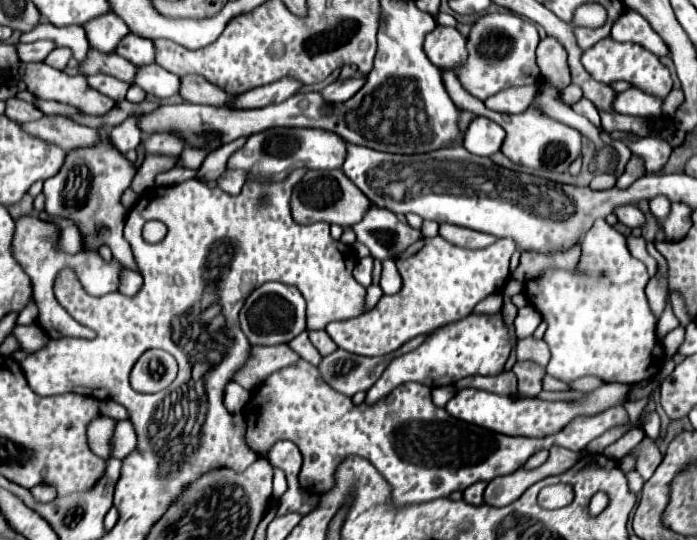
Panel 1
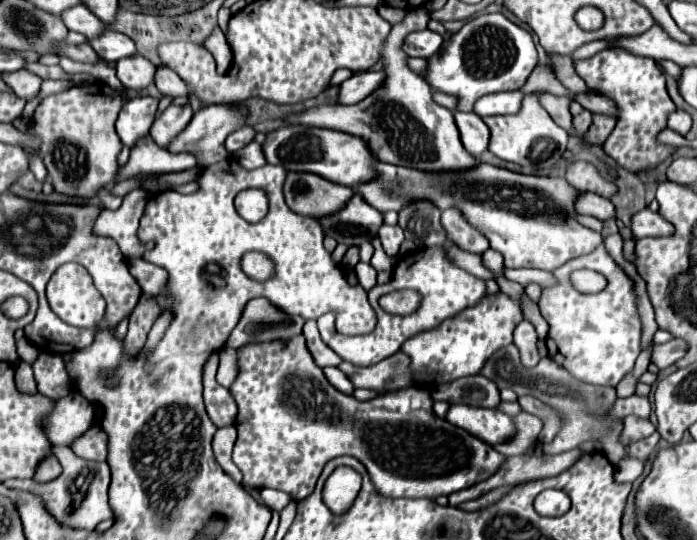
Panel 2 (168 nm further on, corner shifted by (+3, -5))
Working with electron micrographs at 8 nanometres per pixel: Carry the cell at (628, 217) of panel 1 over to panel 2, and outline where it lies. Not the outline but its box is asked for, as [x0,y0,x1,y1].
[576,192,616,220]

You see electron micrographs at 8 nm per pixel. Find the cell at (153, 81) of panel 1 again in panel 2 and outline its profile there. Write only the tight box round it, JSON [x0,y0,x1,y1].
[116,54,156,90]

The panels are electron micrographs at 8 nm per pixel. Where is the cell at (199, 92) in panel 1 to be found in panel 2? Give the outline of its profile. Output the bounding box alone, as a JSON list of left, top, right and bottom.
[156,66,188,96]

